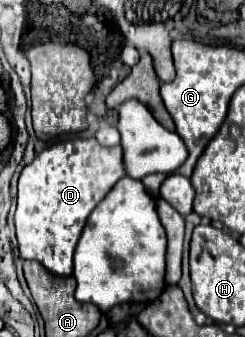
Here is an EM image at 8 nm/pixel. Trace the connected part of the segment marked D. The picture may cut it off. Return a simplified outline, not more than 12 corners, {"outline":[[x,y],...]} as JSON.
{"outline":[[74,138],[18,178],[24,260],[56,276],[126,176],[122,148]]}

